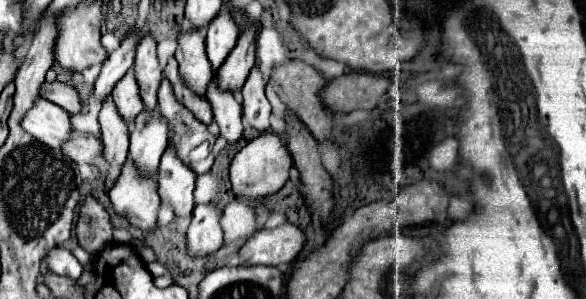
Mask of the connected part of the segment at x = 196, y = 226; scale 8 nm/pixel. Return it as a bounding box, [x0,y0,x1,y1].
[187,204,223,258]

